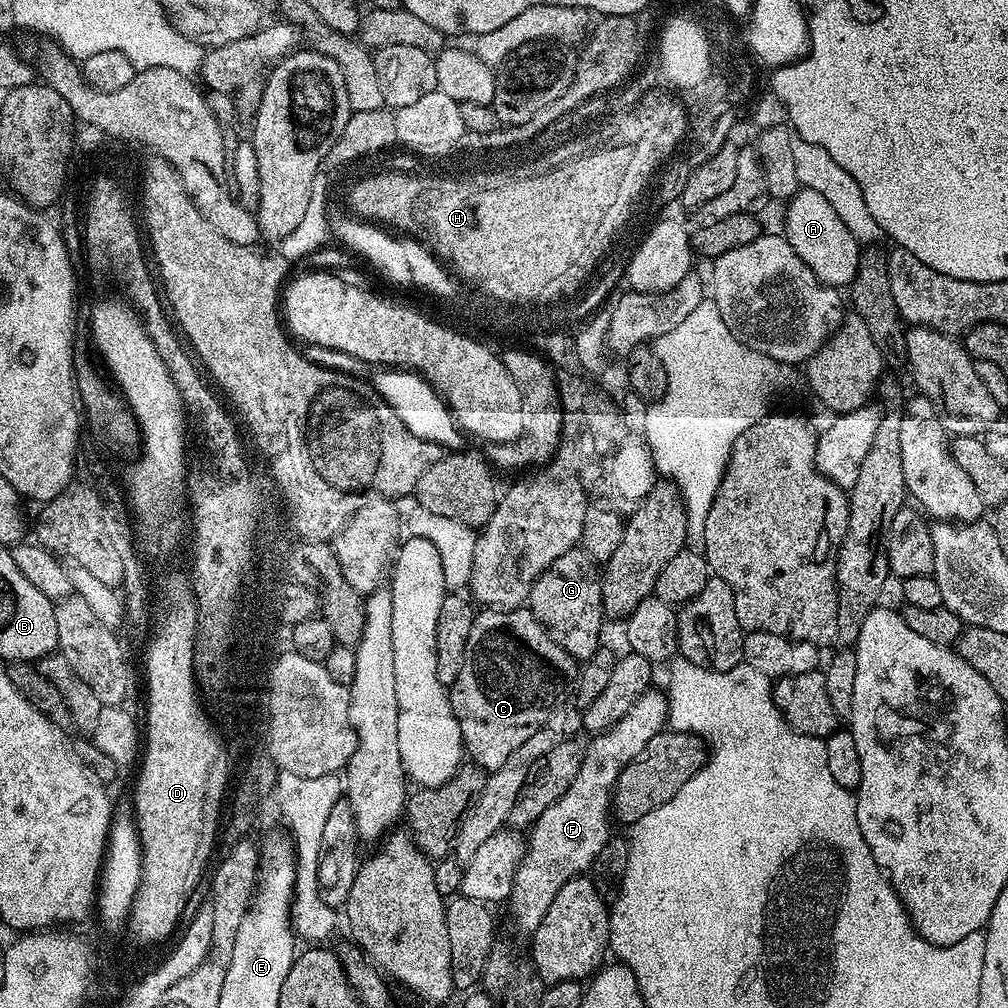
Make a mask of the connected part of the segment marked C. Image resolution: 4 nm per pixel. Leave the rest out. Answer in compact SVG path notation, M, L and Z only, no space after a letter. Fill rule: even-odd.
M527 607L490 608L477 611L474 626L470 626L470 642L466 642L466 658L462 662L462 674L450 686L448 700L452 703L454 718L458 718L460 733L471 763L485 772L497 772L543 724L547 724L555 708L561 707L564 695L578 679L578 661L566 654L558 642L534 618Z

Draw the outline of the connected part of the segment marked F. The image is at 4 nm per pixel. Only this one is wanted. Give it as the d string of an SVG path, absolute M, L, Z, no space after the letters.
M649 690L646 694L642 694L642 698L638 698L638 702L630 706L630 714L626 714L626 718L622 718L612 728L599 733L593 739L596 741L583 753L578 774L574 782L570 782L566 794L562 794L562 798L558 798L558 802L554 802L554 806L550 806L550 810L546 810L546 814L542 814L542 818L538 818L532 825L530 829L532 837L527 837L524 857L514 874L514 886L506 901L506 907L518 931L525 934L536 932L542 918L546 918L546 910L550 910L550 902L554 902L558 890L562 890L562 886L566 886L570 878L585 875L591 869L598 850L606 846L610 838L608 816L610 820L612 793L620 777L620 770L644 749L646 742L650 742L654 734L665 731L670 720L668 697L663 691L656 691Z

